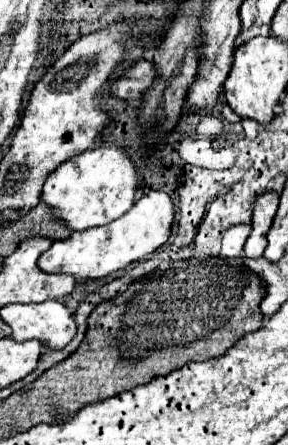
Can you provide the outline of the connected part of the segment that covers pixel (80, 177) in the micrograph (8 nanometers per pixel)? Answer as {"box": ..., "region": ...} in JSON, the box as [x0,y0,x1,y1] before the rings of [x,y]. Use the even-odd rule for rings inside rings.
{"box":[41,146,137,232],"region":[[[97,146],[67,160],[51,172],[43,186],[41,200],[53,210],[55,220],[71,232],[83,232],[95,226],[105,226],[123,216],[133,206],[137,182],[137,168],[125,154],[123,146]]]}

